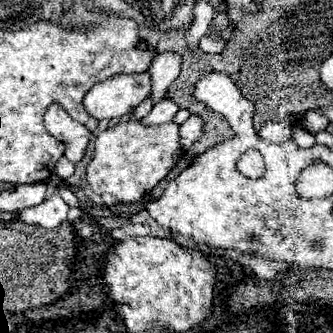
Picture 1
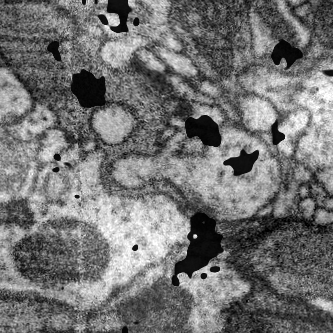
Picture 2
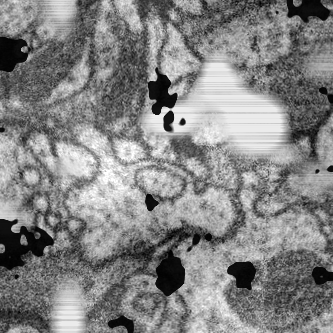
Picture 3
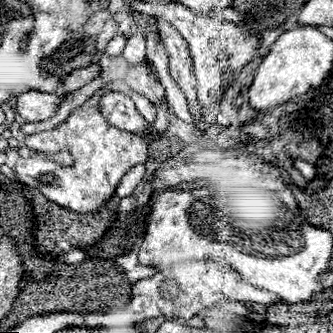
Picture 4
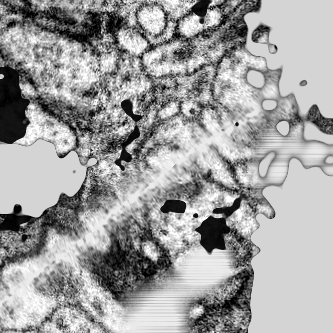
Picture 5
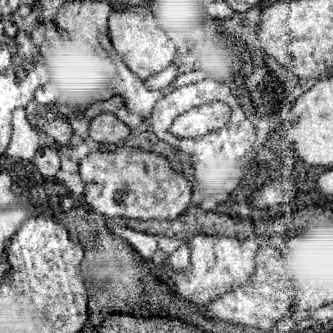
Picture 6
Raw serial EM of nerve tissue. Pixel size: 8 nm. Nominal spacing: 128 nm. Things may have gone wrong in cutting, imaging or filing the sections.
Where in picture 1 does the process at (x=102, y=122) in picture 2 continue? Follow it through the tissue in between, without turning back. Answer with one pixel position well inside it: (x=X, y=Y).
(x=211, y=200)

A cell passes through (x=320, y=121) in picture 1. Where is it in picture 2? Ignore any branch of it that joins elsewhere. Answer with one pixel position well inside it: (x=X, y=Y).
(x=55, y=140)

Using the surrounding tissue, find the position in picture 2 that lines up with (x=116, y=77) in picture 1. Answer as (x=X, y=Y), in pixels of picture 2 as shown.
(x=248, y=88)

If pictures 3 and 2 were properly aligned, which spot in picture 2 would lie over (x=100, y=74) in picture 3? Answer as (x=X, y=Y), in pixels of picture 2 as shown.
(x=242, y=54)

